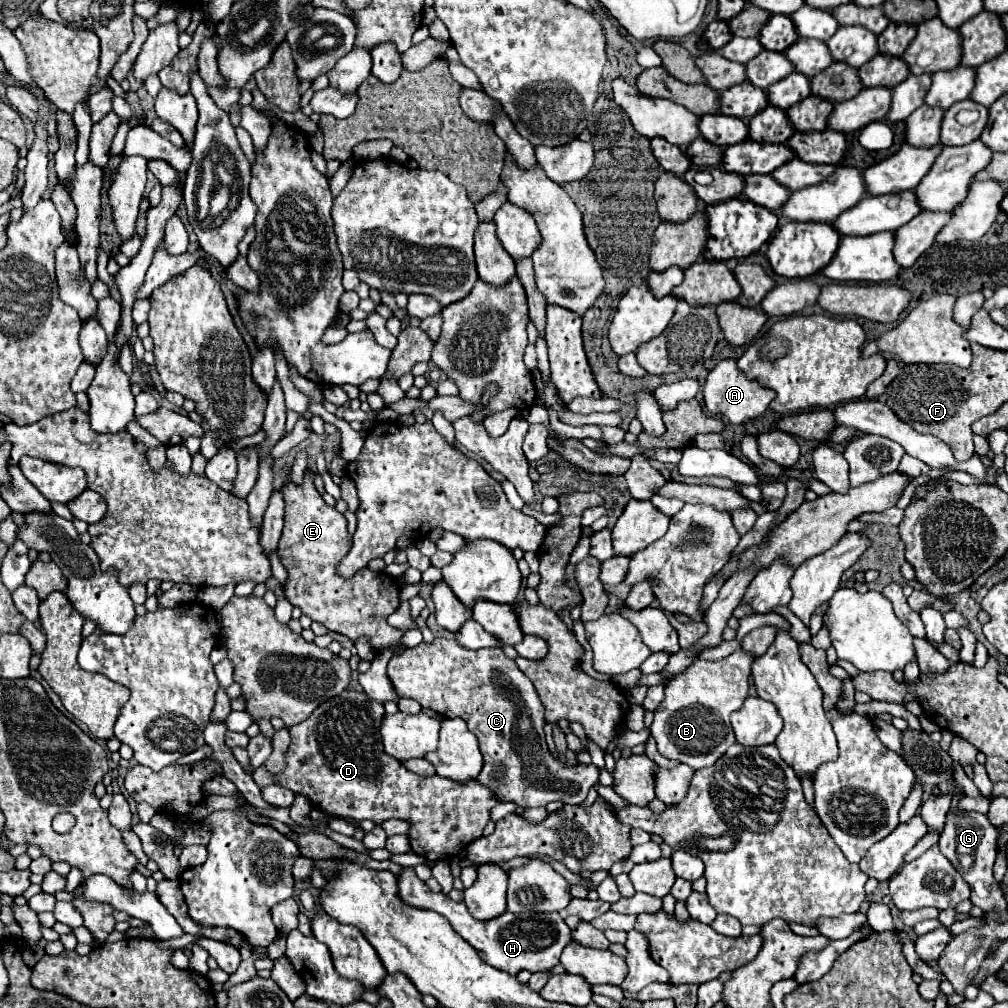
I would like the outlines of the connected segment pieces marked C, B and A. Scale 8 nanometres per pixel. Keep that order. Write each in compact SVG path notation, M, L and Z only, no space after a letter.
M434 639L432 643L420 643L414 649L402 649L396 653L388 663L388 677L400 697L416 699L422 707L430 707L442 717L460 717L468 723L468 729L478 737L480 751L484 755L484 769L478 779L482 785L490 787L500 801L514 801L518 807L540 807L550 801L578 805L600 779L600 769L596 765L564 767L552 759L542 731L546 723L544 707L536 695L536 689L500 647L472 651L458 645L454 639Z
M734 651L732 655L718 661L698 659L692 663L692 667L688 667L688 671L684 671L684 675L676 675L676 679L670 679L666 685L666 697L660 703L660 707L654 711L654 723L650 727L652 737L656 739L658 751L664 757L686 763L696 771L716 763L726 753L726 749L736 743L732 735L730 713L736 711L748 697L750 673L752 673L752 655L746 655L746 651Z
M736 359L720 361L710 371L710 375L706 379L706 385L704 385L706 409L712 411L712 413L722 413L734 425L740 425L744 419L754 419L754 417L762 415L768 409L768 403L772 403L772 399L774 399L774 391L764 389L760 383L756 383L756 379L748 379L736 367Z

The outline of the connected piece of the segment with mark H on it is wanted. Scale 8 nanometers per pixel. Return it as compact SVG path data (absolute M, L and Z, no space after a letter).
M402 867L398 875L398 895L400 899L416 909L430 909L440 913L442 917L448 919L452 929L466 941L470 943L480 959L488 963L490 967L496 967L508 975L516 975L518 971L526 969L530 973L538 971L550 971L554 965L558 965L560 953L566 947L566 943L572 939L572 931L564 923L564 919L558 913L540 913L540 917L522 917L522 915L512 915L506 911L504 915L498 915L496 919L480 923L478 919L472 919L468 913L468 907L464 903L456 903L444 893L434 893L428 889L424 881L416 877L414 867Z

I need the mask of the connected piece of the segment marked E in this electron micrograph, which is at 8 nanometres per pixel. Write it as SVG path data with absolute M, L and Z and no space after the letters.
M312 469L304 471L304 481L294 483L290 473L284 471L284 533L278 545L278 555L288 571L286 599L300 607L304 615L312 621L322 623L328 631L338 631L356 641L360 635L368 635L374 649L380 653L386 647L396 647L402 631L388 625L388 615L400 605L398 583L386 573L374 573L370 569L360 569L350 579L344 579L336 567L340 559L350 551L350 535L346 531L346 517L334 507L328 507L314 487L316 473Z

